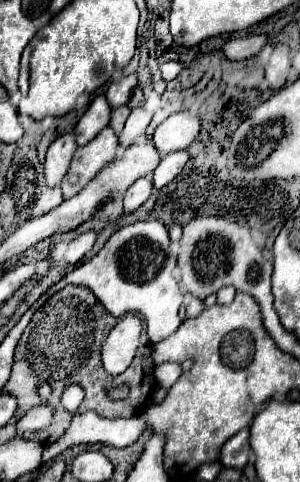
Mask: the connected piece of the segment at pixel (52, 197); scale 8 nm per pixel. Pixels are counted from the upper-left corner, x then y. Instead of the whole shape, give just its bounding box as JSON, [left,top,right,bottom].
[32,188,62,216]

